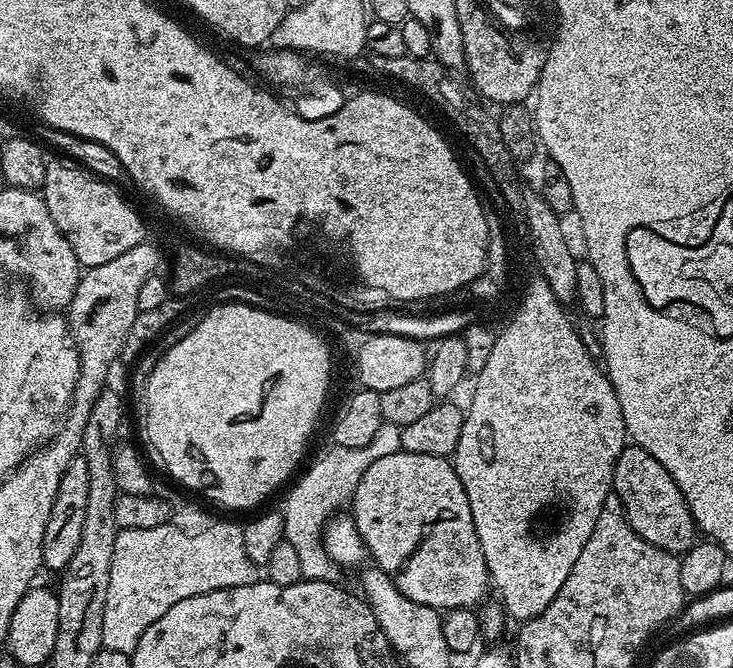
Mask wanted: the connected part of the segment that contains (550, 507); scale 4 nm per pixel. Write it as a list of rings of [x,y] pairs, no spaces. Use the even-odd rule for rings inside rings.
[[[533,278],[516,308],[516,313],[508,320],[504,329],[496,332],[494,350],[480,373],[474,376],[476,389],[472,392],[472,401],[466,404],[462,438],[458,438],[458,446],[454,457],[454,467],[462,482],[462,490],[466,490],[466,498],[470,502],[470,514],[474,518],[474,530],[478,534],[478,542],[482,546],[484,561],[488,567],[488,578],[493,589],[500,588],[499,603],[505,613],[516,622],[533,620],[554,602],[554,594],[562,590],[562,582],[574,570],[574,562],[578,562],[578,554],[582,554],[582,546],[594,534],[594,526],[598,522],[598,514],[602,514],[606,498],[613,495],[612,479],[618,454],[626,447],[626,433],[622,406],[618,406],[618,394],[614,394],[614,386],[608,381],[608,373],[594,357],[588,353],[582,337],[576,333],[572,320],[567,316],[565,305],[554,298],[554,290],[545,280]]]

